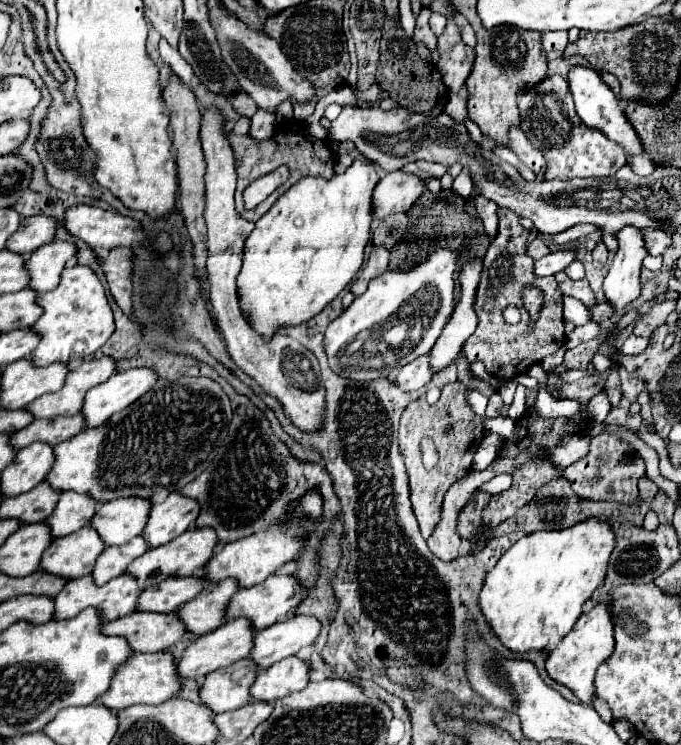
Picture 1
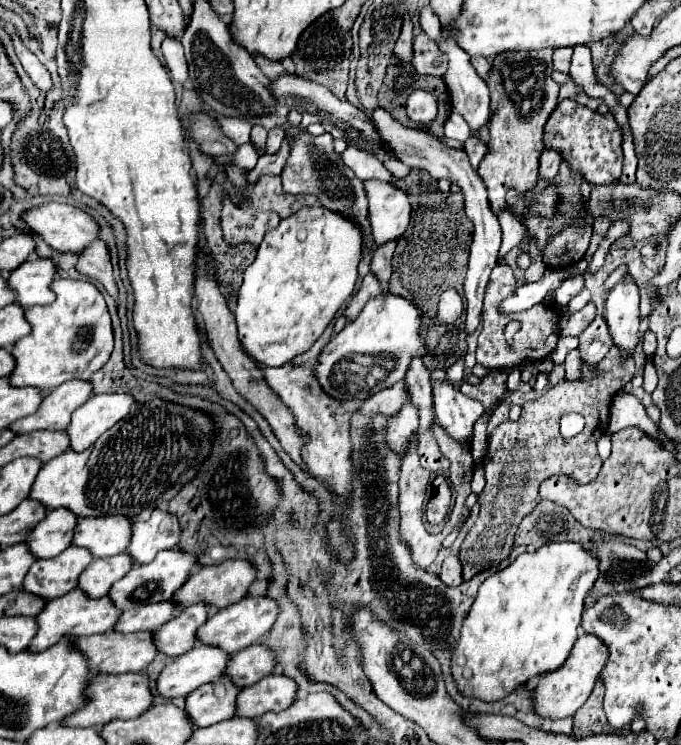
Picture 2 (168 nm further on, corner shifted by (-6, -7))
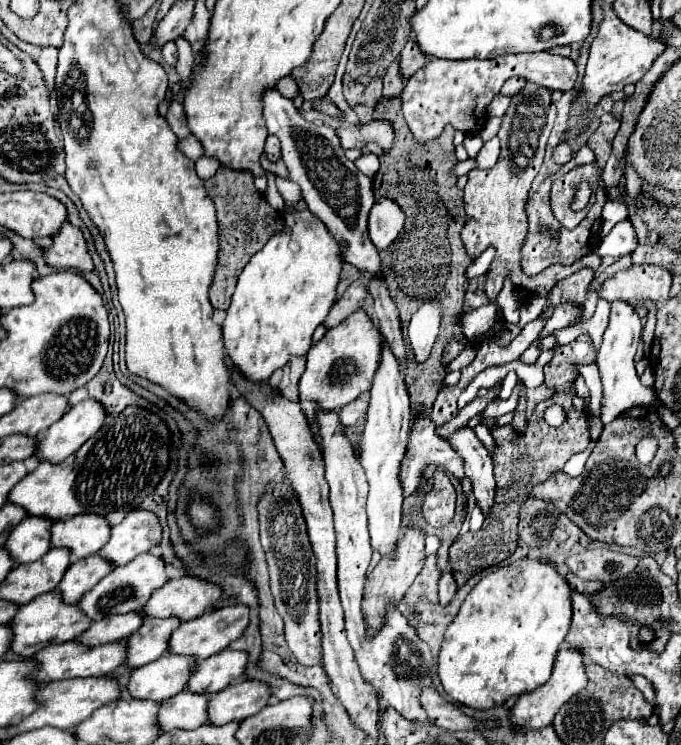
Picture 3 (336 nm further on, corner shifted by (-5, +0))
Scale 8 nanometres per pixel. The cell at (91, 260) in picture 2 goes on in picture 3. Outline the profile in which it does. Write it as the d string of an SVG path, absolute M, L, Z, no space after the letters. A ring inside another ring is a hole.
M64 222L62 228L52 236L52 246L42 248L44 262L52 268L64 270L94 270L92 258L86 250L86 240L78 228Z

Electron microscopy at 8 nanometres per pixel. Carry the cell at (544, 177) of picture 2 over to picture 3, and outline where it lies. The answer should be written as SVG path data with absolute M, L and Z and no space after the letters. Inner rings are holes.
M560 142L560 144L556 146L556 150L554 150L554 162L560 164L560 166L566 164L566 162L570 162L572 156L574 156L574 152L572 152L572 148L570 148L566 142Z

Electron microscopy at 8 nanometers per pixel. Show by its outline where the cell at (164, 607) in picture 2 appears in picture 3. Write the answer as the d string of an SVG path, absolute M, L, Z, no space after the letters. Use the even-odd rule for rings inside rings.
M138 612L130 614L118 614L112 618L102 618L100 622L94 622L90 630L86 630L76 642L84 646L102 646L110 642L120 642L122 638L128 638L134 630L142 626L144 618Z

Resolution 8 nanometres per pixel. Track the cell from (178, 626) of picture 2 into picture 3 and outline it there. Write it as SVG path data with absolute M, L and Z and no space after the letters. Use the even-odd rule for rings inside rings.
M144 620L144 624L126 638L126 660L124 666L136 670L152 660L158 660L166 652L166 642L180 622L168 620Z

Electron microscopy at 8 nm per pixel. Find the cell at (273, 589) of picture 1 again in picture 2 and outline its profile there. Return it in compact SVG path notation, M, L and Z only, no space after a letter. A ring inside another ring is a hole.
M267 595L261 597L245 597L243 601L229 605L225 609L219 609L197 633L201 643L207 645L219 645L223 649L227 649L231 655L239 653L241 649L253 645L259 641L259 637L263 637L265 633L269 633L269 629L273 627L273 623L277 621L279 615L279 603Z

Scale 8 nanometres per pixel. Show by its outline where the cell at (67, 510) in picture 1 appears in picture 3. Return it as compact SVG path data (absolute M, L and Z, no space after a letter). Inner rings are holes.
M26 516L6 538L4 550L10 554L14 564L36 562L50 550L50 526L46 518Z

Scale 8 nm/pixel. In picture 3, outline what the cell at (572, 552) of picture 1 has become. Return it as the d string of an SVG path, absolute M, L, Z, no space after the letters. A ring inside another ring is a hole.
M520 558L508 568L492 572L490 576L482 578L466 596L458 616L444 634L438 654L438 678L444 686L444 692L452 698L452 702L474 710L488 710L508 702L514 696L534 692L546 684L552 674L558 646L570 628L570 618L570 586L552 566L538 560Z

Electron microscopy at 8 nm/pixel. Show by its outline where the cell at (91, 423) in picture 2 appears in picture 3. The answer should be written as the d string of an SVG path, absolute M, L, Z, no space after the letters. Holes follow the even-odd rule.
M82 400L54 424L50 426L42 438L38 438L38 446L34 456L42 462L62 462L70 454L74 454L90 436L94 436L106 420L104 406L98 408L94 400Z

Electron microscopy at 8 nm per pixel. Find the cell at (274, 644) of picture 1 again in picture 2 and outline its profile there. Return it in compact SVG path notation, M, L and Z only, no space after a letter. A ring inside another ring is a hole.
M257 643L233 655L225 673L235 681L235 685L249 687L259 679L263 679L265 675L273 673L275 659L277 651L273 647Z

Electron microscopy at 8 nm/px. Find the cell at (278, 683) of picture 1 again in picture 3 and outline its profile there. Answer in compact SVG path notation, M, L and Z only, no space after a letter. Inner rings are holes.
M238 680L226 690L210 696L208 700L208 724L222 726L228 722L242 722L244 718L258 714L270 698L270 688L258 680Z

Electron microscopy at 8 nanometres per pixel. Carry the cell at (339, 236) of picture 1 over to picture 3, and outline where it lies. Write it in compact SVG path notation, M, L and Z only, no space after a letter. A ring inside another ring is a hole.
M306 208L286 214L284 222L286 230L270 238L270 242L244 266L222 322L224 348L234 362L234 368L250 382L268 382L274 370L288 364L292 354L306 354L312 344L312 332L324 322L336 300L336 286L342 270L342 246L332 242L326 226Z

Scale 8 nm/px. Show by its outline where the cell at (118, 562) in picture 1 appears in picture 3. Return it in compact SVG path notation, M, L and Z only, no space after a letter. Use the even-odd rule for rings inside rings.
M98 556L72 562L64 572L60 584L56 586L56 590L62 596L62 602L76 604L82 598L82 594L94 588L110 570L112 566L106 566L106 562L102 562L102 558Z

